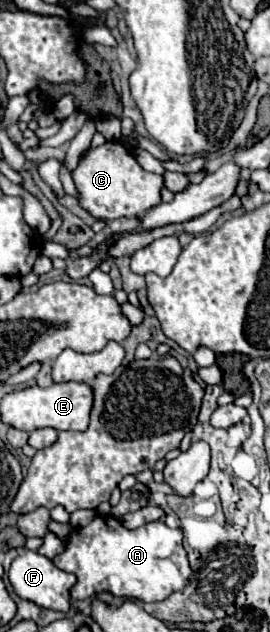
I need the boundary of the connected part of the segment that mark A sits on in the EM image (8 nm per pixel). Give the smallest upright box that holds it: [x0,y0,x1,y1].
[53,516,191,602]

